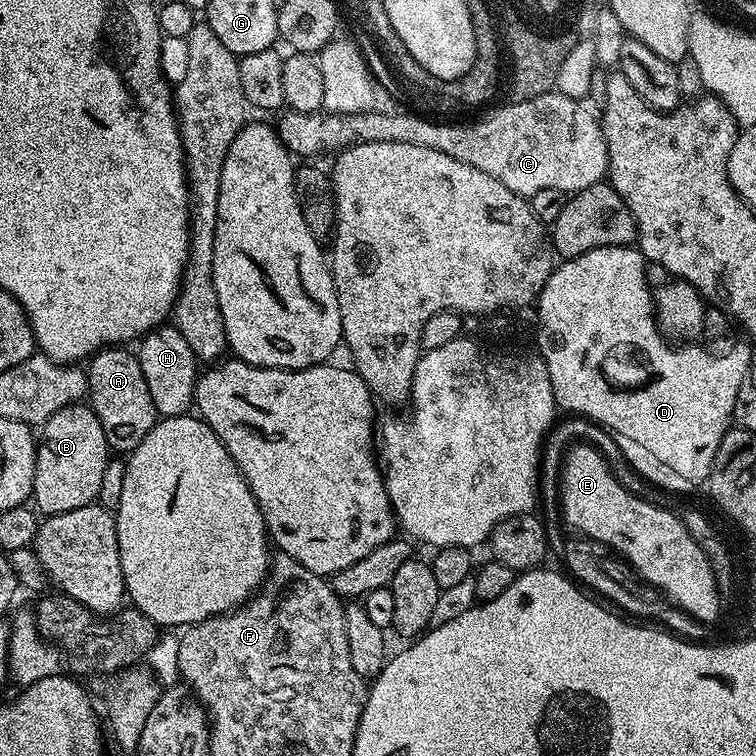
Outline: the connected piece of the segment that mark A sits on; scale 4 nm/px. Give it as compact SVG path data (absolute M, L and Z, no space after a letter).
M124 346L101 348L86 364L87 399L94 414L98 414L98 422L102 422L102 434L106 434L109 449L116 454L132 453L158 419L154 398L150 398L146 378L142 378L139 355L128 350Z

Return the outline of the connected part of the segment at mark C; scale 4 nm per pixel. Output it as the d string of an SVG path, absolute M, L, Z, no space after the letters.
M549 90L517 104L505 103L503 107L473 124L439 124L439 119L408 110L369 110L344 115L288 110L278 123L278 131L288 151L297 157L304 156L300 158L316 158L312 156L319 152L357 142L410 142L410 146L442 150L442 154L450 154L458 162L486 170L490 178L498 178L502 186L510 186L510 190L525 198L538 194L538 190L581 192L605 179L608 154L604 150L604 135L597 113L587 103Z

